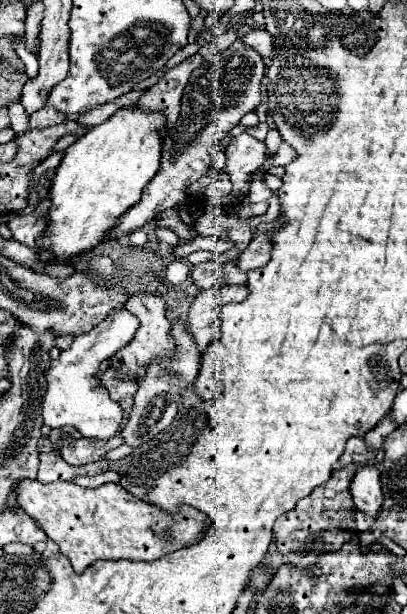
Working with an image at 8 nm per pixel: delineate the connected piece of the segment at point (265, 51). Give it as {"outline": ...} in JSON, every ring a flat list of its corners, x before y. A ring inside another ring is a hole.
{"outline":[[251,28,247,34,241,34,239,40,247,46,251,46,253,50,257,50,257,54,261,58,265,58,265,62,269,58,273,58,273,40,269,36,267,30,259,30,259,28]]}

